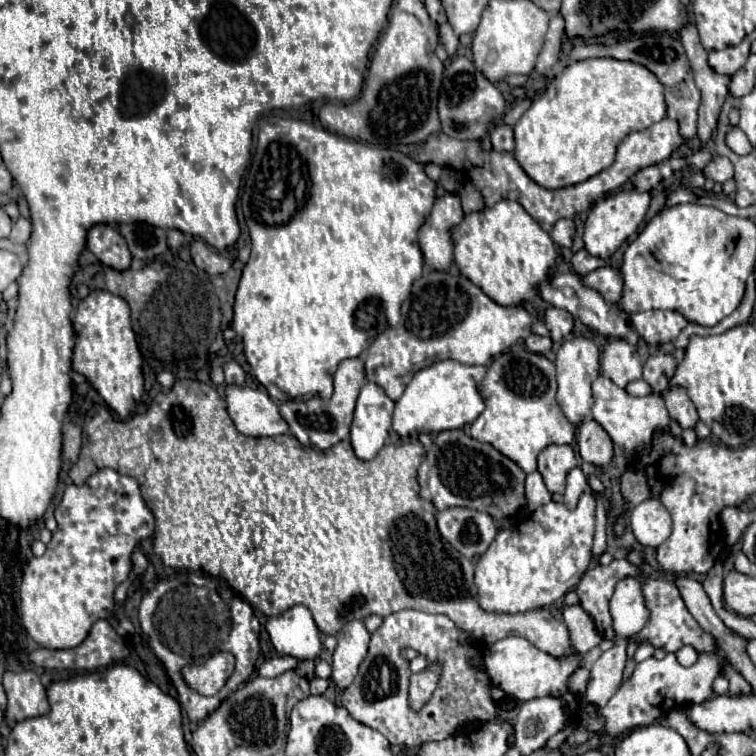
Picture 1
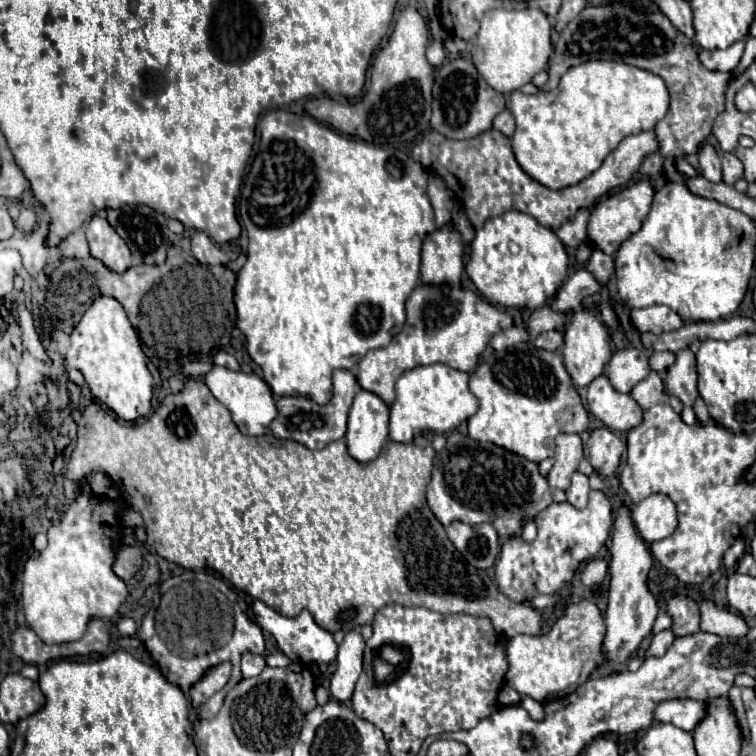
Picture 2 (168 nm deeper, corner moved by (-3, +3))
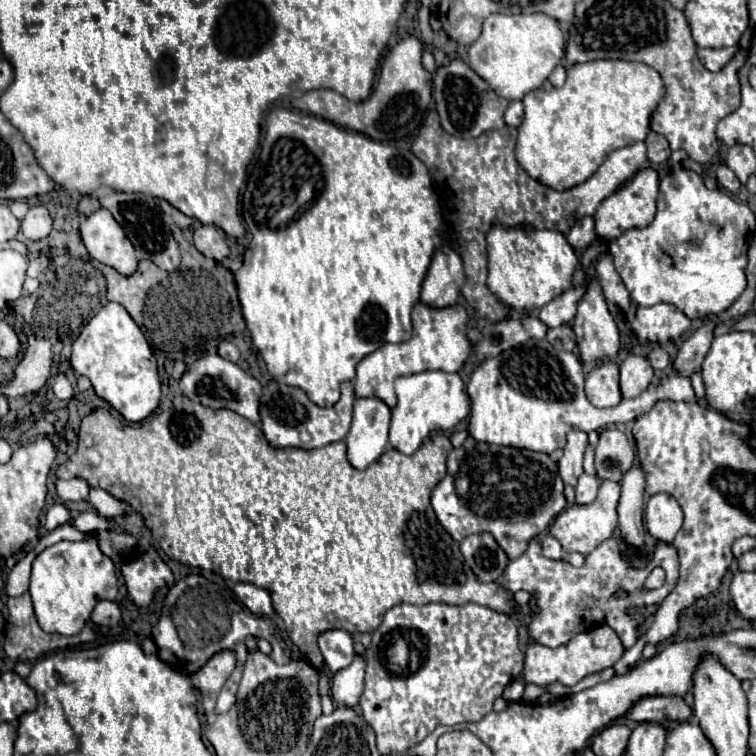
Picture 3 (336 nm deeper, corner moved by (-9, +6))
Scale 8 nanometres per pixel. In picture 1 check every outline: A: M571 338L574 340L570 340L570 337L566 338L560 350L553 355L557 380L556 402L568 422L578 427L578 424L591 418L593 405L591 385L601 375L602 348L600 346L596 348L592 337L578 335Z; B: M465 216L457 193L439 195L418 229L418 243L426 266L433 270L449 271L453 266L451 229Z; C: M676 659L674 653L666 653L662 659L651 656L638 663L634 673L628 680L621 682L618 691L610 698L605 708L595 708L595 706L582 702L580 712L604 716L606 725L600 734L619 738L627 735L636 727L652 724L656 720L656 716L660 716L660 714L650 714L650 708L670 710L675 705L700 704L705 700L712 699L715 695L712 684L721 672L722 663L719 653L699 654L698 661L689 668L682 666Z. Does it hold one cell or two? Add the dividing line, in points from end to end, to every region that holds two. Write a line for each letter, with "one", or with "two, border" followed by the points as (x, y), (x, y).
A: one
B: one
C: one

